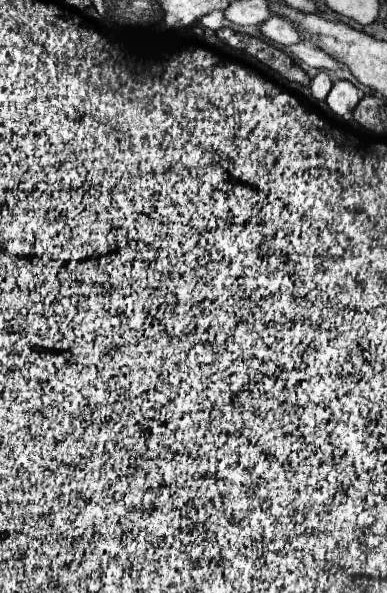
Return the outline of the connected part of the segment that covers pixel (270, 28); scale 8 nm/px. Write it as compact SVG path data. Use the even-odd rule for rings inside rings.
M276 16L266 20L260 26L260 32L266 38L270 38L278 44L284 44L284 46L290 46L290 44L296 44L296 42L304 40L304 38L300 38L300 34L296 34L296 30L292 30L292 22L284 22L284 18L276 18Z

